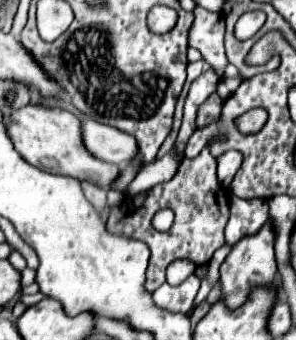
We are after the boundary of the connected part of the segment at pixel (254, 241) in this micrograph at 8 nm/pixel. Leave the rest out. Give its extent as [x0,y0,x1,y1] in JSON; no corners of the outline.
[220,221,278,311]

